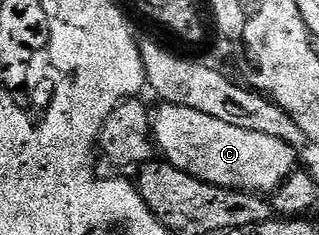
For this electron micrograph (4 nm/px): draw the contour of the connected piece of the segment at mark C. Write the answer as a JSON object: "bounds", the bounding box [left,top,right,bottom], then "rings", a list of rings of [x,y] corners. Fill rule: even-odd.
{"bounds":[150,102,298,196],"rings":[[[169,102],[151,111],[150,137],[155,149],[164,153],[163,161],[167,165],[215,186],[251,190],[261,196],[277,191],[291,177],[298,162],[298,151],[286,140],[266,136],[263,132],[250,132],[246,128],[234,128],[234,124],[206,116],[206,112]]]}

